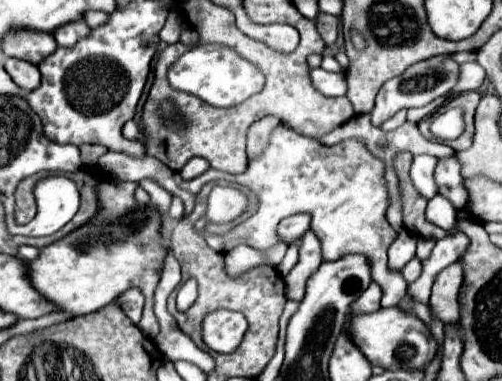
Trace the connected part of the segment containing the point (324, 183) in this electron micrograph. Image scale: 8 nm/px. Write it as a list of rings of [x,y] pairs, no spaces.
[[[279,125],[271,131],[269,143],[263,149],[263,153],[249,159],[245,173],[229,175],[223,171],[209,169],[191,181],[181,179],[179,173],[167,169],[167,165],[163,165],[159,159],[147,157],[147,161],[135,161],[133,157],[115,151],[107,151],[103,157],[99,157],[97,167],[119,181],[139,183],[147,177],[159,181],[171,195],[183,199],[187,215],[191,215],[195,207],[195,197],[205,183],[219,179],[241,183],[259,197],[259,215],[267,213],[267,225],[237,225],[223,237],[205,233],[207,245],[211,249],[215,249],[217,253],[227,253],[237,245],[249,245],[261,251],[269,249],[275,243],[279,243],[277,225],[281,219],[295,213],[307,213],[311,215],[313,233],[323,247],[325,261],[335,261],[347,253],[363,253],[371,261],[373,281],[383,289],[381,307],[399,305],[407,295],[409,285],[405,283],[403,275],[387,267],[387,249],[395,241],[397,233],[385,217],[389,207],[385,163],[379,157],[371,155],[361,139],[347,139],[339,141],[337,145],[325,147],[319,145],[319,141],[315,139],[297,135],[295,131]]]

